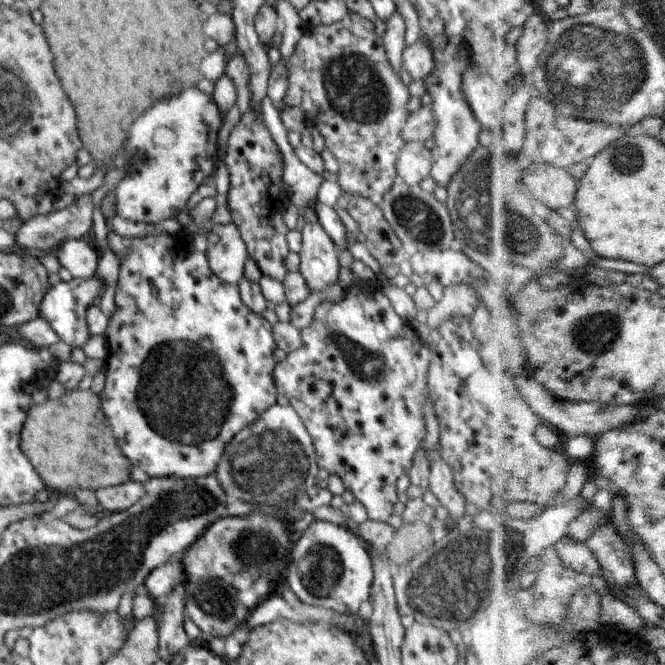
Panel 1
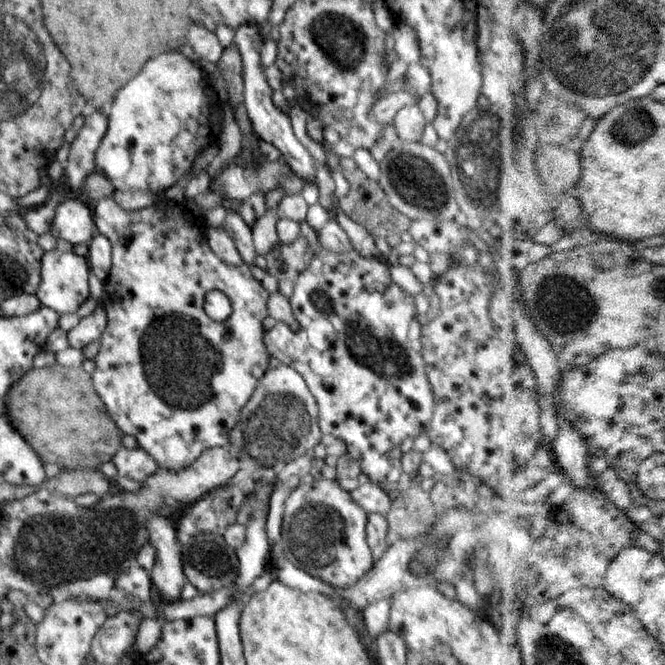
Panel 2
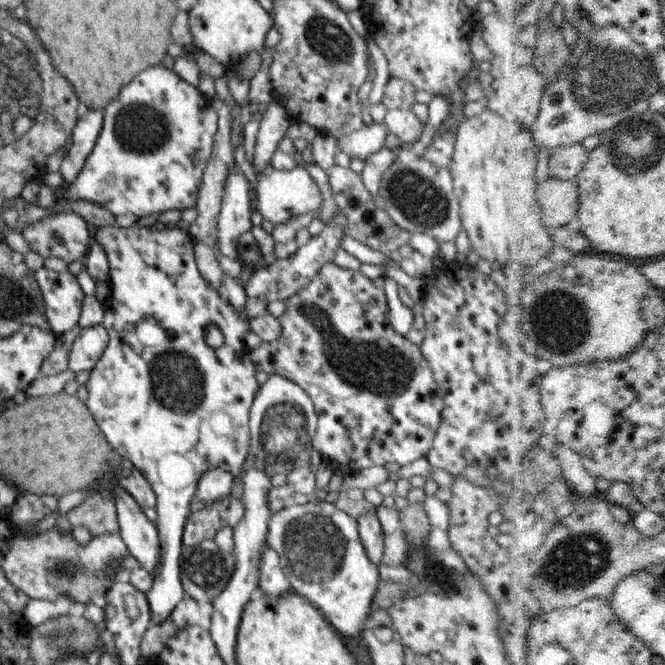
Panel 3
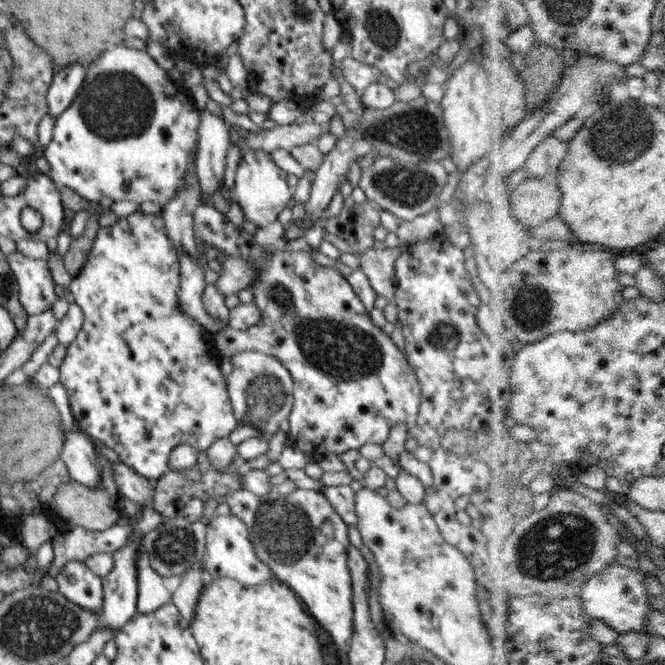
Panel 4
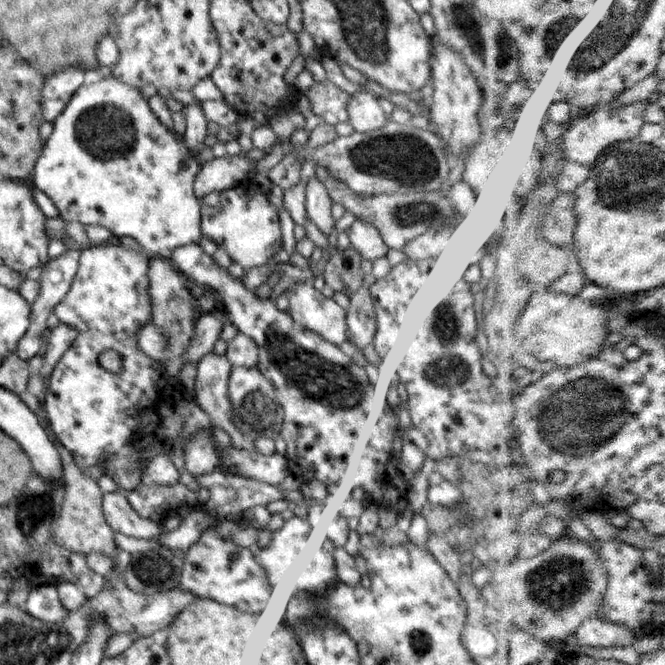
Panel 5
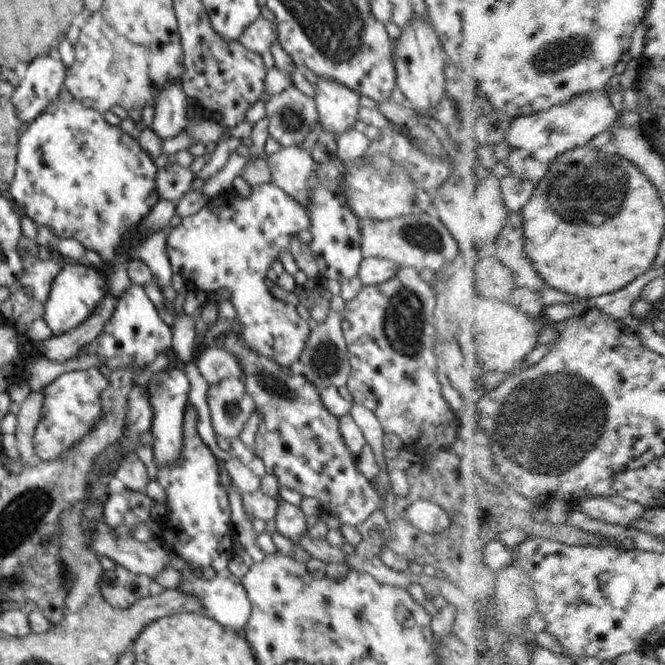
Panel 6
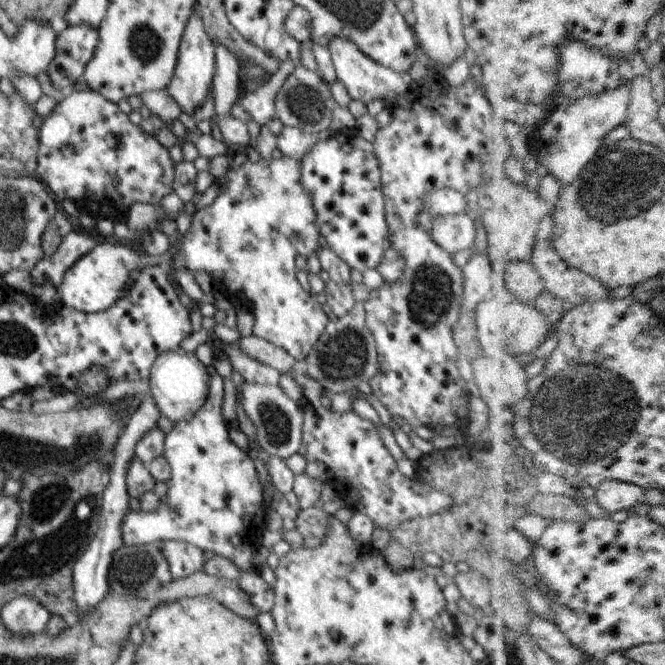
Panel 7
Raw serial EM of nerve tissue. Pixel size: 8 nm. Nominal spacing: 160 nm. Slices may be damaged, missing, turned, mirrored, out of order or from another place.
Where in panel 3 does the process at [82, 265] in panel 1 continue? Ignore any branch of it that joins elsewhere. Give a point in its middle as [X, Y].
[66, 235]

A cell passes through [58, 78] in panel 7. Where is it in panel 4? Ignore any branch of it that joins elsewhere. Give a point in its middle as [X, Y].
[68, 82]

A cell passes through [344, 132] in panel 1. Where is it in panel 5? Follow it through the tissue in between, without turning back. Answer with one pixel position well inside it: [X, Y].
[252, 73]

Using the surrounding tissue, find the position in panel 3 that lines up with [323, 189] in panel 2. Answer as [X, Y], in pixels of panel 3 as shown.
[329, 205]

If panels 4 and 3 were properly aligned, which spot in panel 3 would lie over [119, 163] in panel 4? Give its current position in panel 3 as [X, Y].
[135, 182]

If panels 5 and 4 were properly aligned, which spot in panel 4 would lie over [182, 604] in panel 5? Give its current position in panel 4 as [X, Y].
[191, 576]

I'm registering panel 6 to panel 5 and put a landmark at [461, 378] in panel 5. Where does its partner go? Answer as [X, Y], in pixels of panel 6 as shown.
[426, 387]

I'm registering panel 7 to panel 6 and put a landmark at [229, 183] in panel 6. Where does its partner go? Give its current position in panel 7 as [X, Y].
[259, 170]

